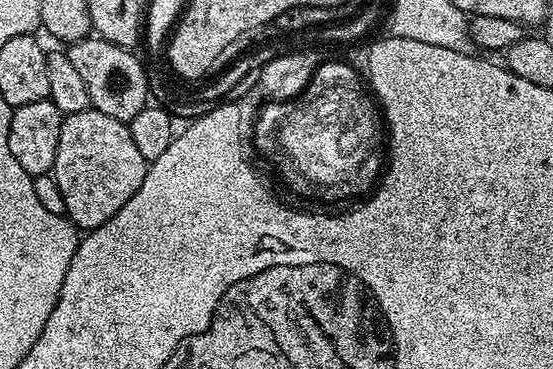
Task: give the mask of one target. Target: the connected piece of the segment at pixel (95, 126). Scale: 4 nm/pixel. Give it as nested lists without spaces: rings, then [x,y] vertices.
[[[90,106],[79,114],[71,114],[61,121],[59,130],[59,150],[55,150],[55,162],[51,173],[53,181],[59,186],[59,194],[63,194],[65,215],[78,229],[92,230],[103,226],[121,207],[129,201],[131,194],[143,186],[147,162],[143,154],[131,139],[126,121],[116,120],[99,109]]]

